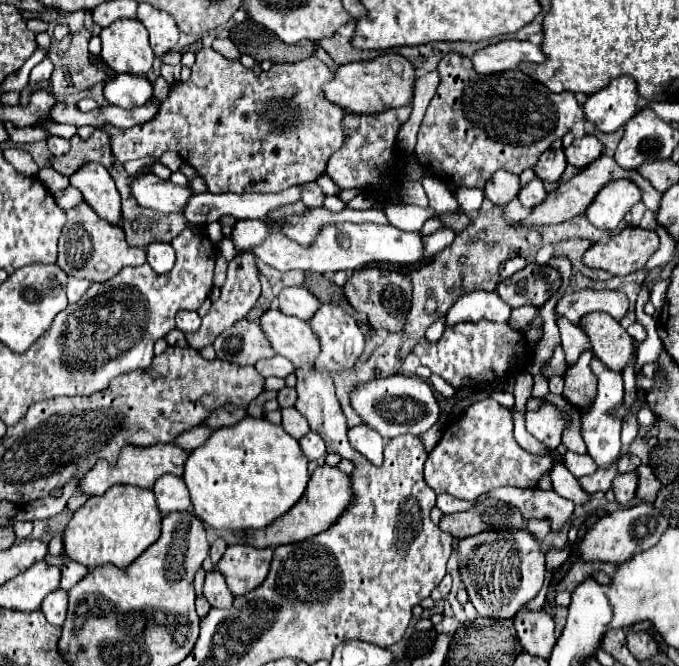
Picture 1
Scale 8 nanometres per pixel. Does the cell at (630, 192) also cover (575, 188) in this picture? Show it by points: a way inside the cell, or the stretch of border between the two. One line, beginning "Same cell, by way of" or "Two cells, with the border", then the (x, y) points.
Two cells, with the border (585, 213), (597, 197), (597, 194), (609, 182), (620, 179), (629, 179), (639, 185), (639, 188), (642, 190), (642, 202)

